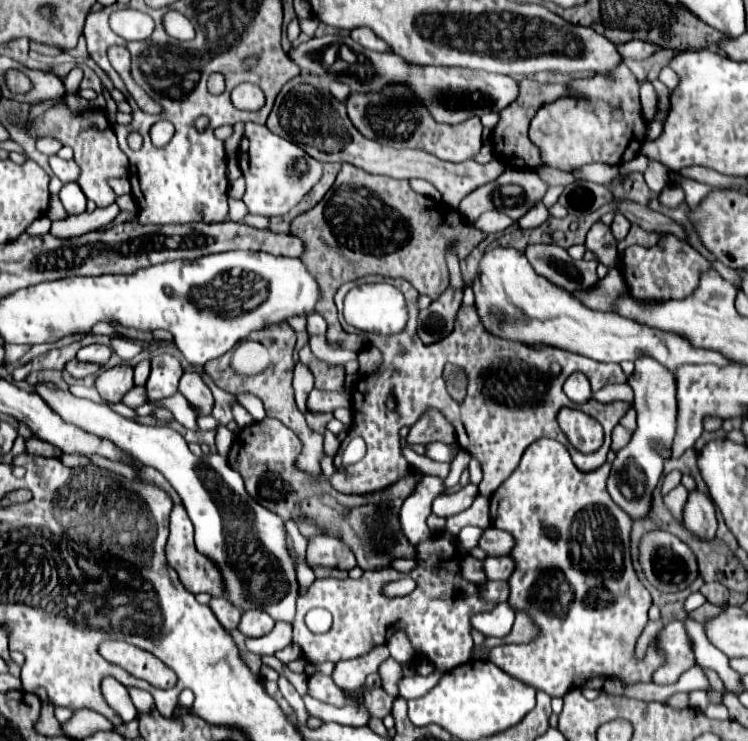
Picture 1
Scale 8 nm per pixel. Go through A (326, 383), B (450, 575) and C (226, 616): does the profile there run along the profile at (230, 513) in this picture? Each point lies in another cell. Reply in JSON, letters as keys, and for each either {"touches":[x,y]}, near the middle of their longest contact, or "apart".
{"A":"apart","B":{"touches":[295,609]},"C":{"touches":[232,603]}}

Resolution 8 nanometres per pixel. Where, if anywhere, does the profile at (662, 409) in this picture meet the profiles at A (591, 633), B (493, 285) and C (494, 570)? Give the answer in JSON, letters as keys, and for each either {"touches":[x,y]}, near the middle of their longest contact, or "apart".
{"A":{"touches":[612,498]},"B":{"touches":[656,361]},"C":"apart"}

